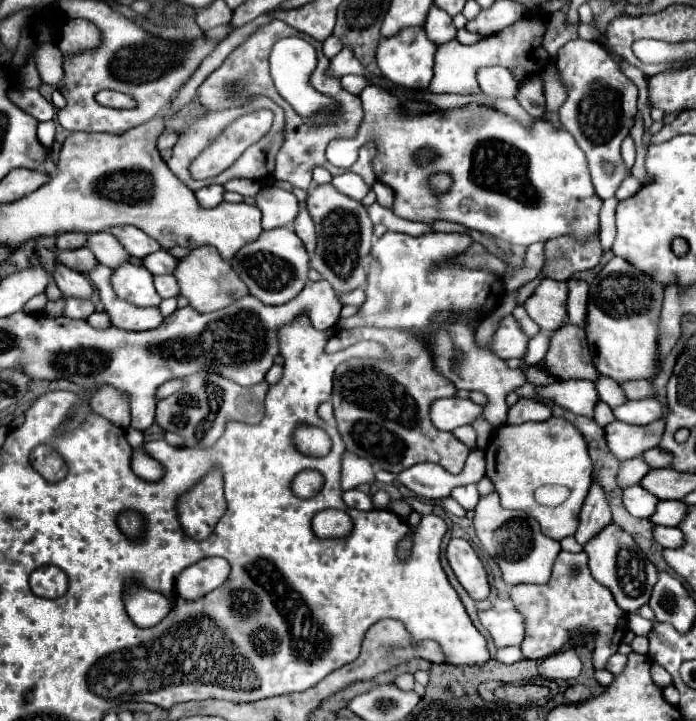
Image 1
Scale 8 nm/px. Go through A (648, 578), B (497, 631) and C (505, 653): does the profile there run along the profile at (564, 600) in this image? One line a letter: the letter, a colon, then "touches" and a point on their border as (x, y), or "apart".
A: touches (603, 584)
B: touches (523, 624)
C: touches (521, 652)

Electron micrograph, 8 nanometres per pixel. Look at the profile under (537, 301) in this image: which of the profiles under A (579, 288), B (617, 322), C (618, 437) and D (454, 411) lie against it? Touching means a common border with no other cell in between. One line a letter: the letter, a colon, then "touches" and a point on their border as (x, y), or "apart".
A: touches (565, 302)
B: apart
C: apart
D: apart

